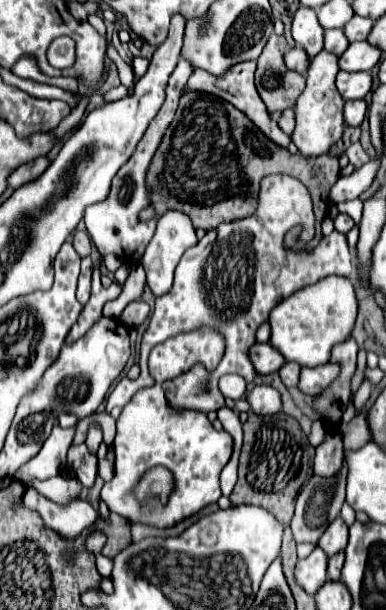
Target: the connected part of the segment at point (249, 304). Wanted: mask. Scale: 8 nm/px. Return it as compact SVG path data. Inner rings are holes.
M269 175L261 181L259 209L255 215L223 223L217 229L207 231L207 235L199 239L197 247L187 249L177 265L171 291L157 297L155 301L155 311L141 341L141 375L135 381L123 377L115 385L107 399L107 411L111 411L115 405L129 403L129 397L133 397L139 389L155 385L147 367L149 353L155 345L179 333L199 331L205 327L217 331L225 339L225 355L213 373L197 363L187 373L165 381L163 389L169 407L173 411L217 411L225 405L225 397L217 385L221 375L237 373L247 383L253 383L257 371L251 363L249 349L257 343L255 333L269 319L271 309L295 291L313 285L323 277L351 277L355 269L347 237L337 231L333 231L331 237L323 239L313 251L293 253L291 259L291 253L283 247L283 235L293 225L303 223L307 213L313 213L313 203L307 187L289 175ZM205 383L209 383L209 391L201 391Z

